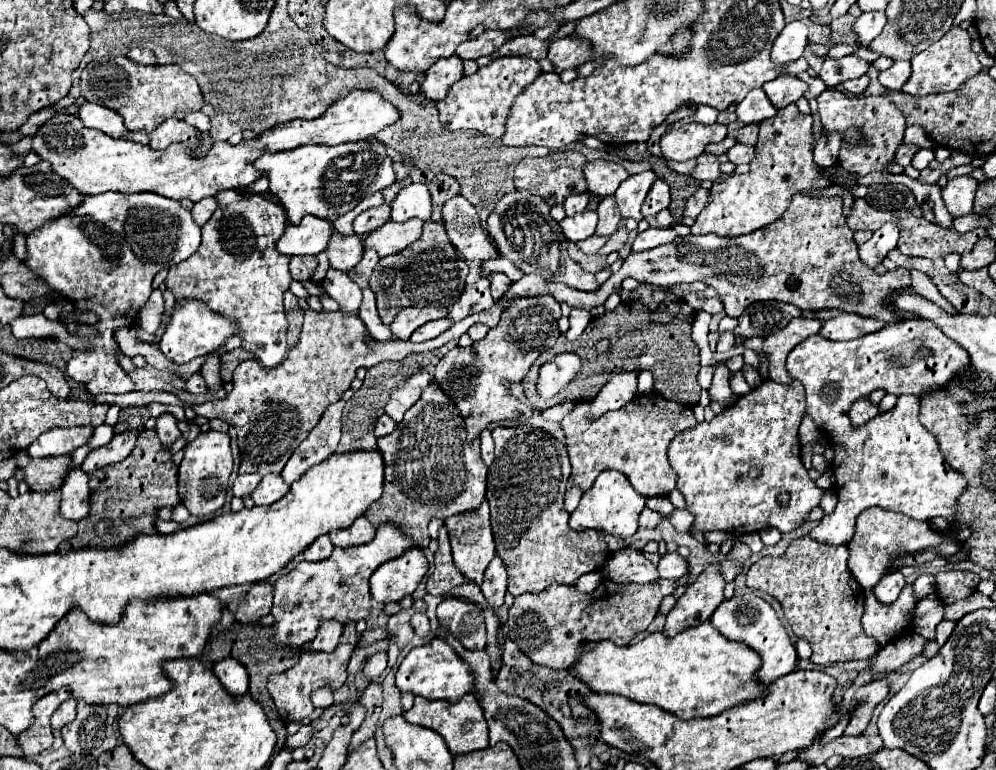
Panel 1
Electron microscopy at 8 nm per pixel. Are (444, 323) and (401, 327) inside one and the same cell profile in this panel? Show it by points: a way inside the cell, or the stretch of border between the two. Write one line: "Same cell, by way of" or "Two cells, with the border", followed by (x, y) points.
Two cells, with the border (410, 340), (415, 329), (418, 329), (421, 325), (449, 315)

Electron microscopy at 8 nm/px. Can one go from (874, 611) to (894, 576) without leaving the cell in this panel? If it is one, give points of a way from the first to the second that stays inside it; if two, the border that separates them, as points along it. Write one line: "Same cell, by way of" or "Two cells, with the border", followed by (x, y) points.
Two cells, with the border (872, 592), (875, 593), (881, 603), (891, 604), (897, 600), (908, 580)

